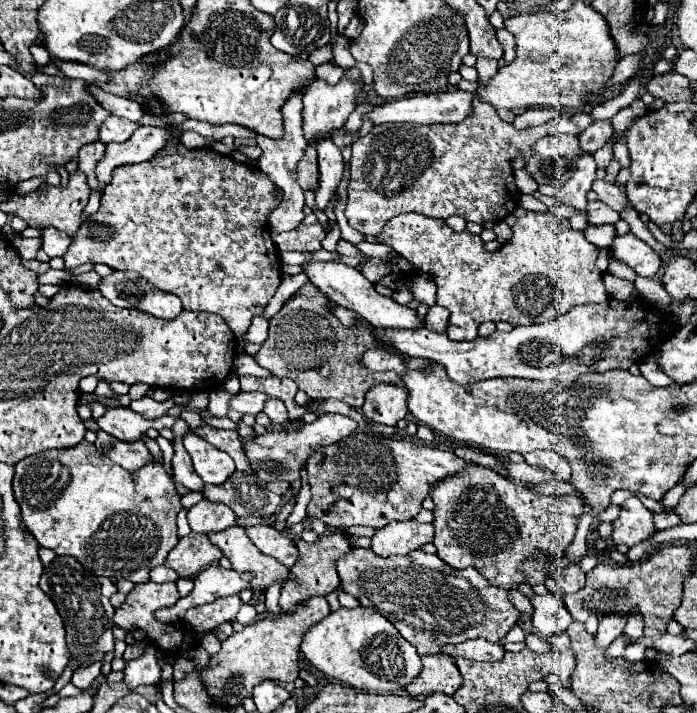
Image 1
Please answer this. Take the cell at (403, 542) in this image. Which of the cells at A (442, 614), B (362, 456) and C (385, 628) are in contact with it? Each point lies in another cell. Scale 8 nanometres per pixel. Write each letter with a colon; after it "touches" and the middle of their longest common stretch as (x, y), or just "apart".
A: touches (393, 556)
B: touches (394, 521)
C: apart

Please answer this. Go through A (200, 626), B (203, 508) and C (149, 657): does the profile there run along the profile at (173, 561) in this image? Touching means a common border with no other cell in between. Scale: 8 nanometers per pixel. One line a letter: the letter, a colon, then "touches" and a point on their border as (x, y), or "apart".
A: apart
B: touches (200, 533)
C: apart

